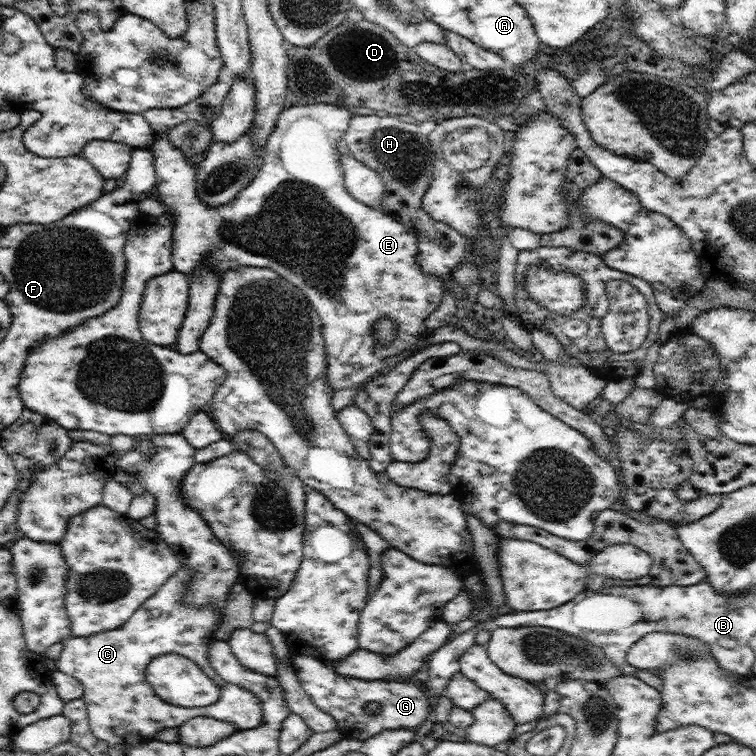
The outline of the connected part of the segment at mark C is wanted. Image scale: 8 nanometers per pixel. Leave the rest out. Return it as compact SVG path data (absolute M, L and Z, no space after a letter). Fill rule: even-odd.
M181 566L175 572L163 588L160 588L156 595L150 596L136 612L126 622L114 629L100 631L96 634L83 637L70 637L63 642L63 650L60 657L55 661L55 668L76 677L83 684L83 699L88 710L89 728L94 732L94 736L104 740L112 748L113 744L120 745L124 754L138 744L147 743L154 740L154 736L167 728L179 728L190 719L206 716L215 720L225 721L234 724L240 732L249 732L261 726L263 721L262 702L258 696L254 696L248 688L230 684L216 674L216 670L208 662L208 647L214 641L218 621L222 616L218 614L216 606L208 608L194 608L184 602L187 587L191 584L190 568ZM161 654L182 654L194 664L198 664L218 686L220 686L220 697L212 705L205 707L176 707L174 704L164 701L158 694L154 693L152 685L146 680L146 667L156 656Z

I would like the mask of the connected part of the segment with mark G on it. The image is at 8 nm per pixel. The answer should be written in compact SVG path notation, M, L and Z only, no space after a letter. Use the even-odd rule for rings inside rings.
M314 656L293 657L293 669L312 702L333 717L338 732L346 738L366 740L382 731L412 729L418 730L427 720L431 710L428 693L423 687L410 681L398 682L393 679L362 680L336 673L332 665L314 658ZM368 702L380 702L380 712L370 714L364 712Z

